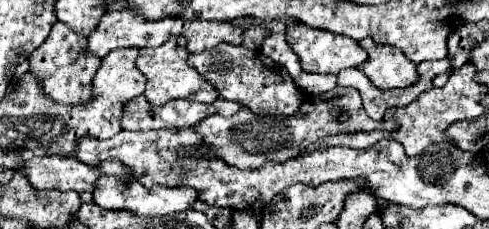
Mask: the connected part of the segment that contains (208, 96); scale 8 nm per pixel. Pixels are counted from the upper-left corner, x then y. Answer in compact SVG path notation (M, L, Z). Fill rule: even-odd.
M165 42L159 48L141 48L139 50L137 68L147 78L145 98L151 104L161 106L169 100L179 100L179 98L195 100L195 102L203 102L203 104L211 104L213 100L217 100L217 90L209 82L201 80L201 76L197 76L197 72L193 72L193 68L189 68L187 56L189 56L189 52L185 50L185 42L179 42L179 44Z

